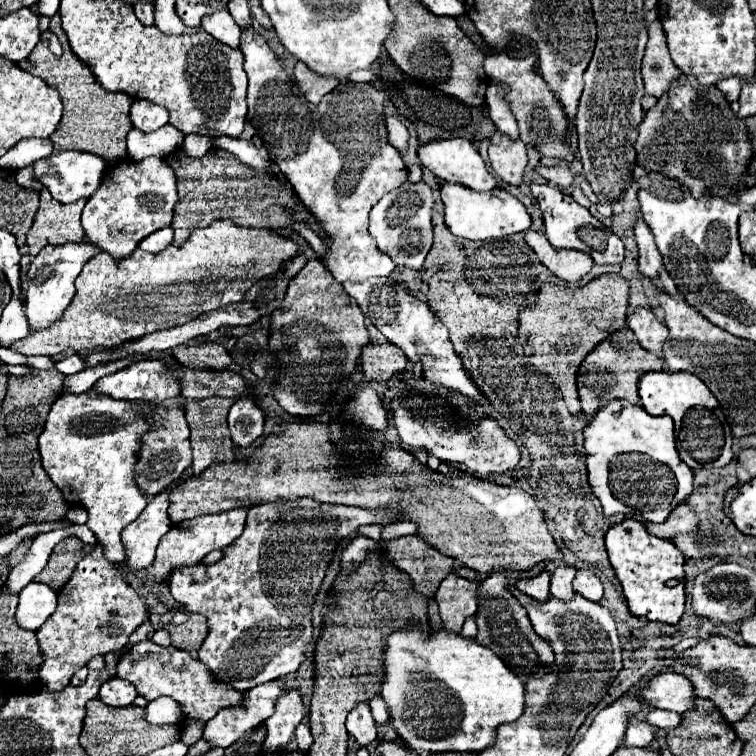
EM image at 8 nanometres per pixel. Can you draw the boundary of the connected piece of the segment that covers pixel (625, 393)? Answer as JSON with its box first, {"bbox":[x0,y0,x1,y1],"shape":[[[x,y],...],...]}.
{"bbox":[574,329,666,423],"shape":[[[620,329],[612,333],[584,359],[584,365],[580,365],[578,393],[582,403],[582,417],[574,417],[574,423],[588,423],[592,415],[596,415],[596,409],[600,409],[600,405],[606,405],[606,401],[626,399],[632,405],[640,405],[638,395],[640,377],[648,371],[664,371],[664,369],[666,369],[664,361],[658,355],[640,349],[640,343],[636,341],[630,329]]]}

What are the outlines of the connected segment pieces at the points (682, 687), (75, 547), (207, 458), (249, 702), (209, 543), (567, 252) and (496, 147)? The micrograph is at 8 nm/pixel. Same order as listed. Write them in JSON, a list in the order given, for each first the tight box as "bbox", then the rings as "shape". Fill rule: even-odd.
[{"bbox":[642,671,694,713],"shape":[[[666,671],[658,677],[652,677],[648,687],[642,691],[642,699],[658,709],[674,711],[674,713],[688,713],[694,709],[694,687],[692,683],[674,671]]]},{"bbox":[34,537,94,591],"shape":[[[78,537],[62,539],[54,547],[48,565],[34,577],[34,581],[46,583],[54,591],[60,591],[68,583],[68,579],[74,573],[74,567],[78,565],[78,561],[92,549],[94,549],[92,545],[82,543]]]},{"bbox":[184,397,236,475],"shape":[[[208,397],[208,399],[186,403],[184,411],[186,411],[188,425],[190,425],[190,443],[192,443],[192,453],[194,453],[194,461],[192,461],[194,475],[200,475],[212,463],[236,461],[234,445],[232,445],[232,439],[230,439],[230,433],[226,427],[226,415],[228,415],[232,403],[234,403],[232,399],[224,399],[224,397]]]},{"bbox":[202,679,284,749],"shape":[[[274,679],[274,681],[268,681],[268,683],[264,683],[264,685],[258,685],[258,687],[250,689],[250,691],[246,691],[248,699],[244,699],[244,703],[242,703],[240,707],[222,709],[214,719],[210,719],[210,721],[206,723],[202,739],[208,741],[210,749],[218,749],[218,747],[228,749],[228,747],[234,745],[238,739],[242,739],[248,731],[252,731],[252,729],[256,729],[258,725],[262,725],[262,723],[274,713],[274,705],[276,705],[276,701],[278,701],[278,697],[280,697],[282,691],[284,691],[284,683],[282,683],[282,681],[276,681],[276,679]]]},{"bbox":[148,505,248,583],"shape":[[[242,505],[242,507],[230,509],[230,511],[212,513],[212,515],[200,515],[196,519],[188,519],[188,521],[182,521],[178,525],[172,525],[172,529],[162,537],[162,541],[158,545],[158,553],[156,553],[154,565],[148,567],[150,577],[160,583],[162,579],[170,577],[174,567],[196,565],[210,551],[228,547],[230,543],[234,543],[240,537],[242,529],[244,529],[244,523],[246,523],[246,513],[248,513],[248,507]]]},{"bbox":[526,231,594,283],"shape":[[[526,231],[526,243],[534,249],[538,259],[560,279],[568,283],[580,283],[592,269],[594,261],[588,253],[574,249],[554,249],[544,233]]]},{"bbox":[488,137,526,185],"shape":[[[500,137],[500,143],[492,143],[488,149],[490,165],[498,177],[510,185],[520,185],[526,169],[526,145],[522,141],[512,141],[510,137]]]}]

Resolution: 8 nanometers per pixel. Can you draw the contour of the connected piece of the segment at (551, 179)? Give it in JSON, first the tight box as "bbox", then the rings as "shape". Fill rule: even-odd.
{"bbox":[536,165,574,187],"shape":[[[556,165],[556,167],[538,167],[536,169],[550,185],[554,187],[570,187],[574,183],[574,175],[570,173],[568,165]]]}

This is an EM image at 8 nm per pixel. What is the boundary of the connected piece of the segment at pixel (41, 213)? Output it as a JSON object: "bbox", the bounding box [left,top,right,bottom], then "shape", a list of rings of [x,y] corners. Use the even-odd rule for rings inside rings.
{"bbox":[28,189,84,257],"shape":[[[48,189],[40,191],[40,207],[34,217],[34,225],[28,231],[28,247],[30,255],[36,257],[46,245],[62,245],[68,241],[84,241],[84,229],[80,225],[80,213],[84,209],[84,199],[72,205],[60,205],[48,193]]]}

